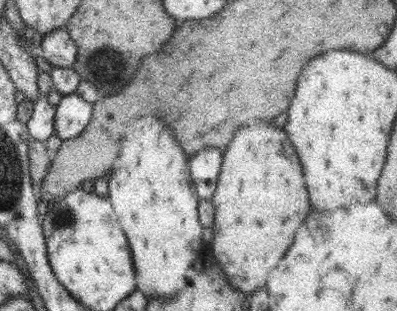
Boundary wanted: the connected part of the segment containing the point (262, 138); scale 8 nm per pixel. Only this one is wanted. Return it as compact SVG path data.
M272 121L242 126L222 151L223 158L217 188L211 202L215 223L212 229L212 256L220 261L226 281L238 291L250 293L265 287L269 275L294 242L297 229L304 226L311 211L308 191L296 150L283 128L272 126Z

